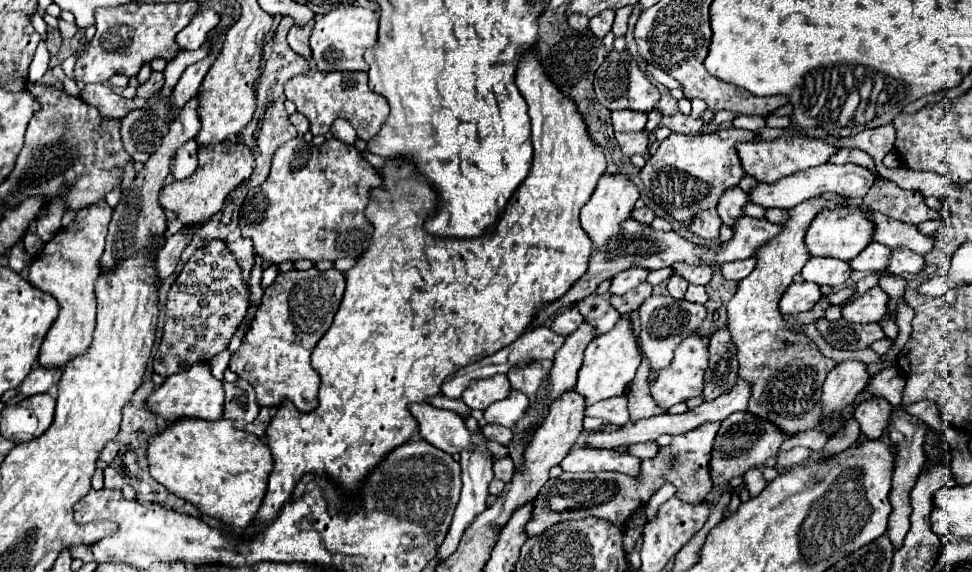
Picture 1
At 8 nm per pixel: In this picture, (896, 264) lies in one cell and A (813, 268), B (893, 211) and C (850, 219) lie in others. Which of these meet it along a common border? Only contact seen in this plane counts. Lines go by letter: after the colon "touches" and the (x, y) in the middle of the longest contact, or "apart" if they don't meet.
A: apart
B: apart
C: apart

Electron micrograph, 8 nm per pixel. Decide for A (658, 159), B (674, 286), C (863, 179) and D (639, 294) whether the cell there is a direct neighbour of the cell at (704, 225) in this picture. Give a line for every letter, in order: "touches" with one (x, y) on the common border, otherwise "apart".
A: touches (699, 210)
B: apart
C: apart
D: apart

